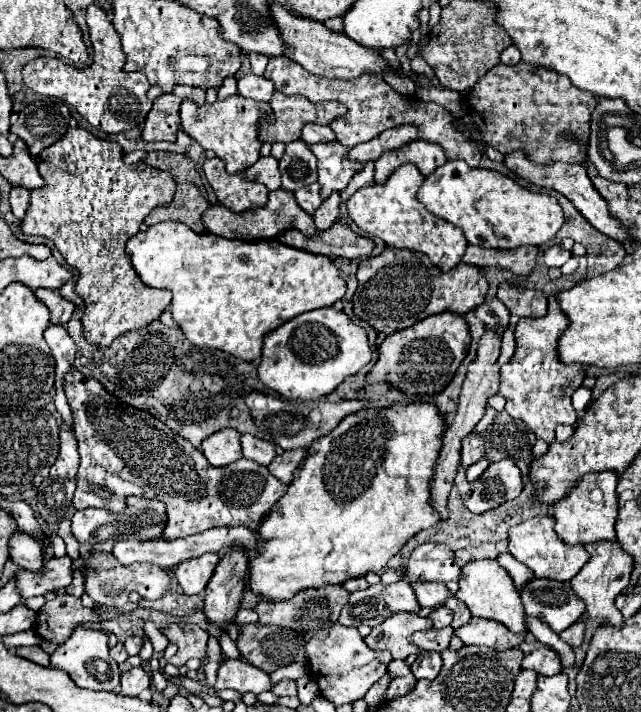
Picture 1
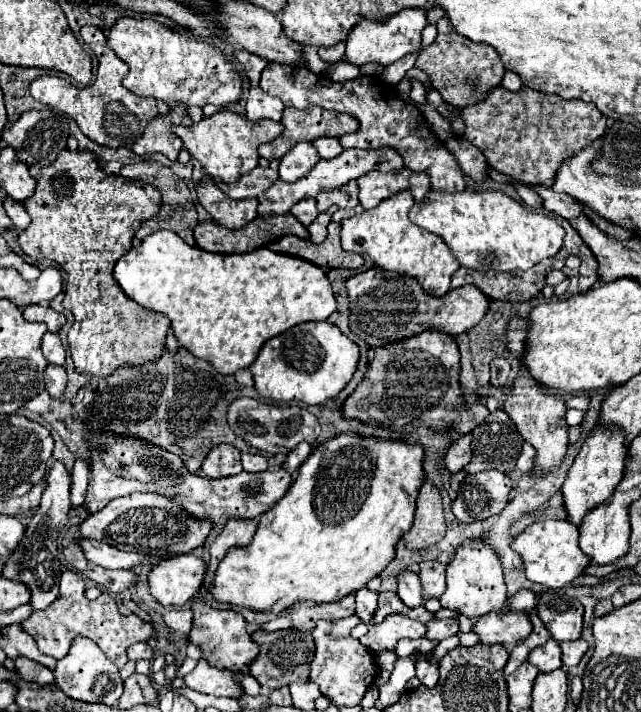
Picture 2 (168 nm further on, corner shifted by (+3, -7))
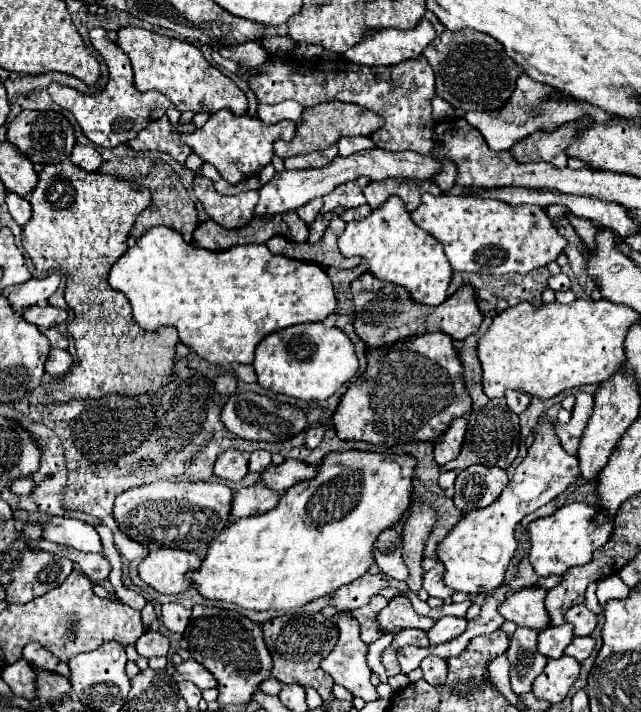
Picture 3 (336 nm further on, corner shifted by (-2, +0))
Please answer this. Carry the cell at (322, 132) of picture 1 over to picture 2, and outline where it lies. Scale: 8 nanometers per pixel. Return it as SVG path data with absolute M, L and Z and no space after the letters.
M329 137L329 139L315 139L313 145L317 147L317 151L319 151L319 155L323 159L333 159L333 157L343 153L343 147L341 147L339 139L333 139L333 137Z

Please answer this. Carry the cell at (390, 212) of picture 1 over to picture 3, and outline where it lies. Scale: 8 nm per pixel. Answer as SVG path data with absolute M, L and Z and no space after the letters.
M390 196L386 204L372 210L364 220L348 222L344 234L338 238L338 246L346 258L362 256L368 264L368 272L380 280L408 288L412 298L422 304L438 306L448 296L446 290L454 270L446 260L444 248L434 240L434 236L412 224L410 212L402 204L400 196Z

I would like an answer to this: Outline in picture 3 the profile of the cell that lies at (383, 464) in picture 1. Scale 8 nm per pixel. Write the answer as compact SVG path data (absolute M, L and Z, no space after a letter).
M370 450L328 452L320 462L316 476L286 490L276 508L262 516L250 516L232 522L214 542L190 580L198 592L210 600L224 600L250 610L288 610L304 606L310 600L328 596L344 584L364 576L374 564L374 540L380 532L400 522L412 502L412 480L416 470L412 454L384 454Z

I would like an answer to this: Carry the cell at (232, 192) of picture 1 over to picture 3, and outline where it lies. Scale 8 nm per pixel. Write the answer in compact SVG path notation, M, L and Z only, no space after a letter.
M196 174L194 178L194 194L204 204L208 216L224 228L246 226L252 220L258 202L256 190L242 192L236 196L222 196L214 190L212 180L202 174Z

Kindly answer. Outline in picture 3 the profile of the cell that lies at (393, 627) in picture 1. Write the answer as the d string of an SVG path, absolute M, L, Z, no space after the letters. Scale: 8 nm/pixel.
M396 596L388 602L388 606L378 614L378 624L384 634L398 632L402 628L418 628L418 630L430 630L434 626L434 620L420 616L414 612L412 604L404 596Z

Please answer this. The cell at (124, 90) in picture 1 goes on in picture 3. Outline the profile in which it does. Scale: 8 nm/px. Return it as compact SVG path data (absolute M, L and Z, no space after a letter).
M92 28L90 38L94 38L94 48L100 52L100 56L104 58L108 72L110 72L106 88L100 94L82 94L72 86L54 82L54 84L50 84L48 92L56 104L60 104L62 108L70 110L76 116L82 132L88 136L88 140L92 140L92 144L104 146L104 148L114 148L118 144L126 144L126 142L134 140L140 130L144 130L150 122L164 116L170 106L170 100L166 96L162 96L160 92L138 92L134 88L130 58L126 56L126 52L122 52L118 48L118 44L114 44L108 38L108 32L104 28Z

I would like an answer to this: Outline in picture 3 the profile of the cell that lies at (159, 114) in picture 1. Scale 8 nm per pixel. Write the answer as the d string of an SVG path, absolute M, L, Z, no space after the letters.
M164 114L150 126L146 126L132 142L130 146L134 150L160 150L170 154L174 160L184 164L186 156L190 154L190 146L182 144L178 138L178 130L170 124L168 116Z

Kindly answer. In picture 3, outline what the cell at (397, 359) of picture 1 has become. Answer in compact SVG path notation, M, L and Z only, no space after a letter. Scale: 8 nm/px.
M428 332L370 350L366 372L350 384L332 416L336 434L342 440L366 440L386 448L410 440L434 440L446 432L450 420L472 410L462 372L452 338L444 332Z

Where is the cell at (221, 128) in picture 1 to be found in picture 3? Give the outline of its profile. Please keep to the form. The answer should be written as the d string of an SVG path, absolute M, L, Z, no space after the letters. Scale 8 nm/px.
M224 108L212 114L208 122L202 128L196 128L192 134L180 132L180 140L188 144L204 162L212 164L226 182L238 184L240 180L258 174L258 170L270 164L274 156L272 144L276 140L286 140L286 142L292 140L294 132L296 132L296 124L290 120L282 120L278 124L262 124L262 120L254 116L248 114L234 116L234 112Z

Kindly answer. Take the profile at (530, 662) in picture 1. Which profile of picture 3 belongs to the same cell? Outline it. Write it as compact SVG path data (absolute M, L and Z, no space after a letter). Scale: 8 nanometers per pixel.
M562 624L556 628L546 628L538 634L538 652L546 658L560 658L564 654L564 648L572 640L572 626Z

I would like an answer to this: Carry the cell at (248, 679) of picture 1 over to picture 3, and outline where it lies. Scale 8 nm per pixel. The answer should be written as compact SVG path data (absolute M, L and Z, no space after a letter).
M186 660L180 666L176 666L176 670L184 676L184 680L194 682L202 690L204 688L218 688L214 676L210 676L210 672L202 664L198 664L196 660Z

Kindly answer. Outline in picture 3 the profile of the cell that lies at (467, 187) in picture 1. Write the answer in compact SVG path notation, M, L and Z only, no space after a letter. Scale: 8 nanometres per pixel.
M424 194L422 204L412 212L412 220L414 224L430 232L444 246L444 252L452 268L460 272L528 274L530 270L538 266L546 266L548 262L556 260L566 246L566 238L552 224L544 208L530 206L530 204L512 206L502 200L490 200L490 198L480 198L480 196L470 196L470 194L440 194L440 196Z

